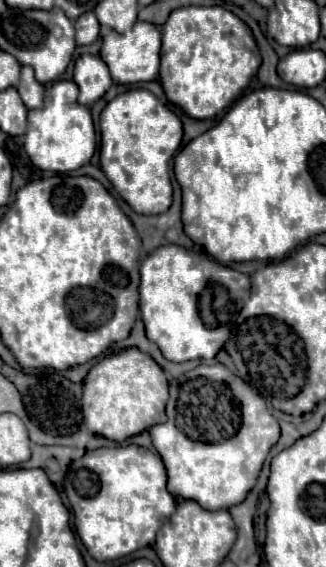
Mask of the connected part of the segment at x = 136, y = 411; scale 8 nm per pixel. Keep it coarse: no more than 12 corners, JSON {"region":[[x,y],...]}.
{"region":[[140,349],[84,379],[84,421],[112,441],[164,423],[166,375]]}

